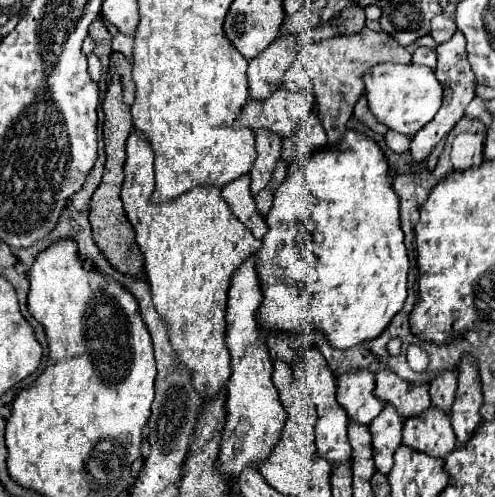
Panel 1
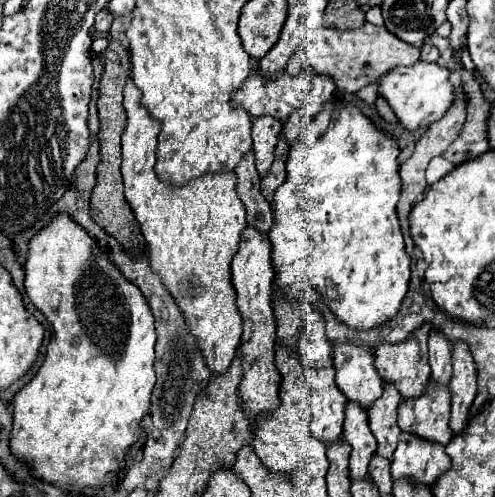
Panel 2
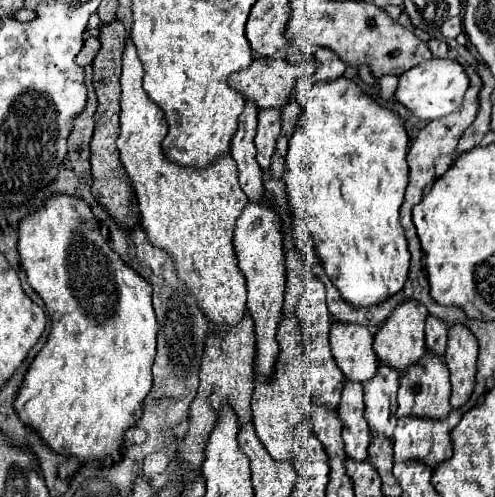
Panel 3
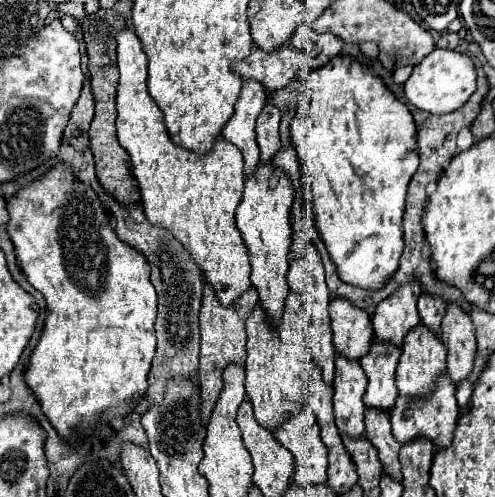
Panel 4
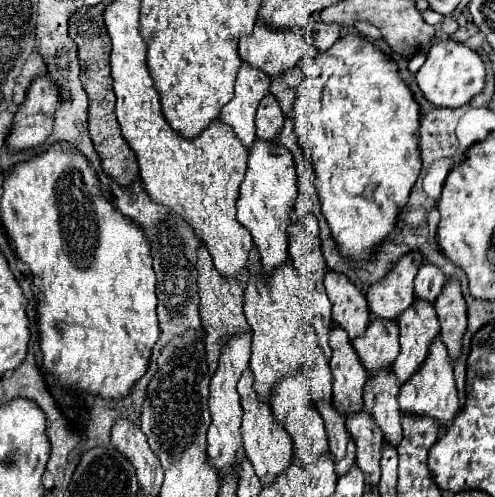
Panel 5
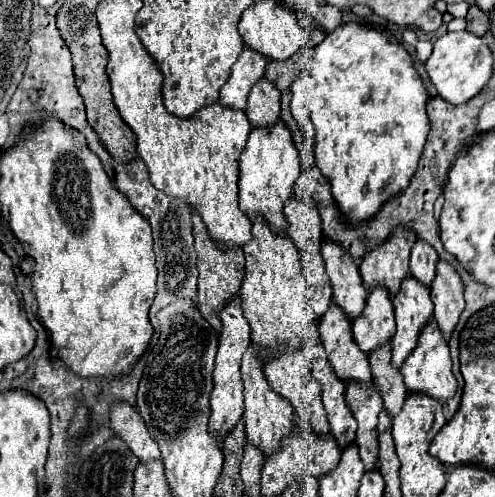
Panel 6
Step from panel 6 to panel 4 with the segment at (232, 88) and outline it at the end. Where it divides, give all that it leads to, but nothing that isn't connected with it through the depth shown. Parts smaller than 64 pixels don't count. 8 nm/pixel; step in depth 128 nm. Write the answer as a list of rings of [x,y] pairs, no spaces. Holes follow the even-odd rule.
[[[244,80],[240,98],[236,102],[234,116],[228,120],[228,124],[222,130],[222,136],[240,148],[244,156],[244,174],[250,176],[260,162],[258,156],[258,144],[254,136],[254,124],[258,114],[262,112],[266,104],[266,92],[260,88],[260,84],[254,84],[252,80]]]

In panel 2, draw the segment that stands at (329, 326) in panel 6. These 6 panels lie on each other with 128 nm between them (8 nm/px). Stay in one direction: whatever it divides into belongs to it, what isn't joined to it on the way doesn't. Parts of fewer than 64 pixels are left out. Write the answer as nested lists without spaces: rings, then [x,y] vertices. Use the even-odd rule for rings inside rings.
[[[348,402],[346,404],[346,420],[344,420],[344,440],[350,444],[350,478],[364,480],[368,474],[368,462],[376,452],[376,438],[368,428],[366,412]]]

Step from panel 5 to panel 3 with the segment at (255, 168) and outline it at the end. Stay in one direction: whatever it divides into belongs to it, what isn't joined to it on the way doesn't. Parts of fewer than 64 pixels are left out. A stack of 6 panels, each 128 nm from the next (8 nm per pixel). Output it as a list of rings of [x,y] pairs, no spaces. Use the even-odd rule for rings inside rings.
[[[248,202],[248,206],[242,210],[240,218],[236,220],[236,232],[234,232],[234,252],[238,258],[238,268],[242,270],[246,278],[246,290],[248,290],[248,312],[254,320],[256,330],[256,358],[254,358],[254,370],[268,378],[274,370],[274,362],[278,356],[278,340],[276,330],[278,322],[282,318],[282,302],[284,302],[284,284],[286,284],[286,268],[284,268],[284,250],[282,250],[282,232],[278,224],[278,214],[270,204],[254,204]]]

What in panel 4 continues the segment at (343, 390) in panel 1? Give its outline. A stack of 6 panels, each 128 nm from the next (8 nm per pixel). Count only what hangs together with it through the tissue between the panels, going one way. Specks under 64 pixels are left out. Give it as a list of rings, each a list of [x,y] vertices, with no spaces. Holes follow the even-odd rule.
[[[332,298],[328,310],[330,310],[332,344],[336,354],[358,362],[368,354],[370,344],[374,340],[374,328],[370,316],[342,298]]]

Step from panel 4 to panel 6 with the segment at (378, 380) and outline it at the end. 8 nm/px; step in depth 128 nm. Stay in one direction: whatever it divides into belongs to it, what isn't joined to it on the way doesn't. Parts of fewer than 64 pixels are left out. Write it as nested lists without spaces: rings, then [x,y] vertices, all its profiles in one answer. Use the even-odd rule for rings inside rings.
[[[376,288],[366,298],[364,312],[352,322],[352,334],[358,348],[368,354],[380,344],[388,344],[396,332],[394,306],[384,288]]]

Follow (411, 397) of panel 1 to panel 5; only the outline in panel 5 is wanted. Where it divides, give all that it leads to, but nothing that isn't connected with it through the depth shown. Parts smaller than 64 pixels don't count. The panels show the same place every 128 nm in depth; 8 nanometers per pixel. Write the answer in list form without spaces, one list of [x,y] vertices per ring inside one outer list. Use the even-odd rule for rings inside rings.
[[[412,252],[400,258],[394,270],[380,282],[368,288],[368,308],[374,316],[384,320],[398,320],[398,316],[410,308],[414,296],[414,276],[424,262],[420,252]]]

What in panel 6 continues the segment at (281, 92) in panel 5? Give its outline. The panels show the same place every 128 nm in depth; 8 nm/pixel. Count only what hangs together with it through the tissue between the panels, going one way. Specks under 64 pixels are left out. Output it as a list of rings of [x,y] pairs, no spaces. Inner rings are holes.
[[[296,54],[296,56],[292,56],[292,58],[288,58],[288,60],[270,62],[270,64],[266,66],[266,78],[268,78],[280,92],[288,90],[290,84],[292,84],[292,80],[296,78],[296,74],[298,74],[298,58],[300,58],[300,56]]]

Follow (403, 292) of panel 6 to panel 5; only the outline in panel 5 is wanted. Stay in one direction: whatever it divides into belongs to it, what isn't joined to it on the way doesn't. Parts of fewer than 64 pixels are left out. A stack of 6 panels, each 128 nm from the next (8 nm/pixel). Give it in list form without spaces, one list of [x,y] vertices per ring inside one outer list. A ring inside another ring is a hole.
[[[416,300],[400,318],[400,356],[396,358],[392,372],[400,380],[400,386],[418,372],[418,366],[428,358],[430,344],[440,334],[440,324],[432,304]]]

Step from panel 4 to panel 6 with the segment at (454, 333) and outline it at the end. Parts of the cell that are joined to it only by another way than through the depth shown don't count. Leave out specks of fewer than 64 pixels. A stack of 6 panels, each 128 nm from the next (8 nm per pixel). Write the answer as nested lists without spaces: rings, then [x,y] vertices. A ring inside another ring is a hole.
[[[444,260],[438,262],[438,274],[432,282],[432,302],[434,302],[434,320],[448,342],[464,310],[464,286],[452,264]]]

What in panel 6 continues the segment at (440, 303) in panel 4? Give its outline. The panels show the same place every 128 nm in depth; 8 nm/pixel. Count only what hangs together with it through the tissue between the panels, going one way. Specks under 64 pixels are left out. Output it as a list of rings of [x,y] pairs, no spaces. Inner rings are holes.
[[[418,240],[412,246],[410,272],[424,286],[430,286],[432,284],[432,280],[436,276],[436,262],[438,262],[438,254],[436,254],[436,250],[430,244]]]

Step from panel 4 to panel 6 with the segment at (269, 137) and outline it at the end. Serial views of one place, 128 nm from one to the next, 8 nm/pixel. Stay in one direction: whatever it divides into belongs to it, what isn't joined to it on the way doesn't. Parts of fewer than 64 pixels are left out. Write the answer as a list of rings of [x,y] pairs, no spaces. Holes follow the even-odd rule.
[[[262,78],[254,84],[248,96],[246,116],[254,128],[266,128],[278,122],[280,118],[280,92],[276,86]]]

